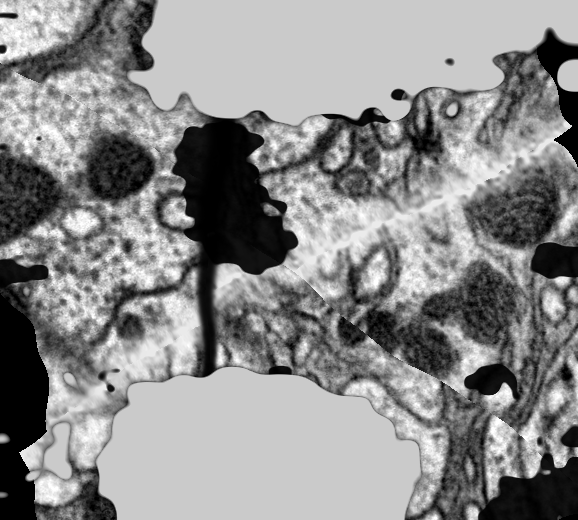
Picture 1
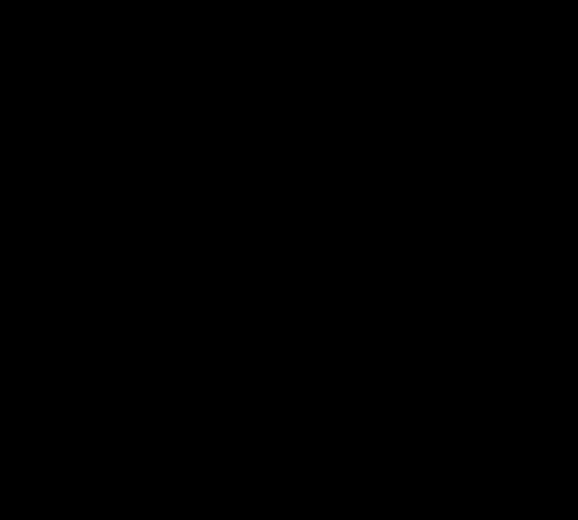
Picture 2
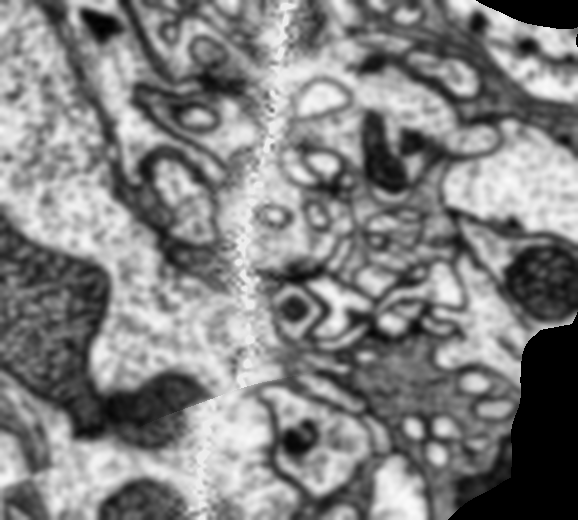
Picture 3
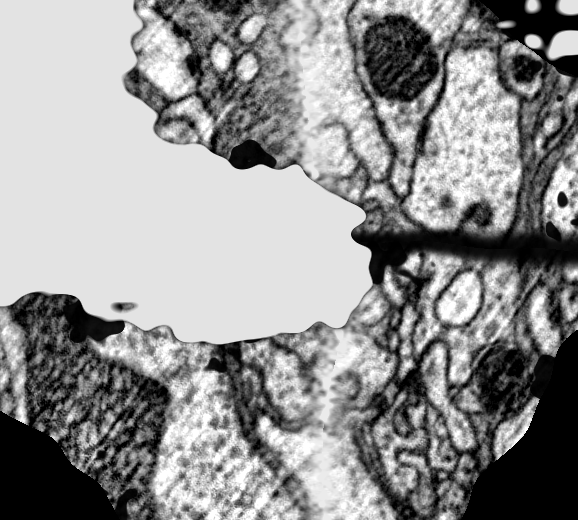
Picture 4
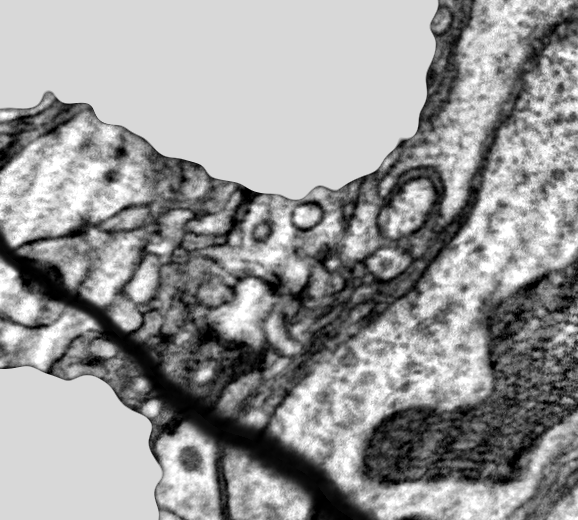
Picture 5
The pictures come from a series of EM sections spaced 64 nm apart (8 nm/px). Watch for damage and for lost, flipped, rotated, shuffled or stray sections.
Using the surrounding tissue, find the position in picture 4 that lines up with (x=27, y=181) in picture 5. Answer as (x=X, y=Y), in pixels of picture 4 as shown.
(x=492, y=140)

